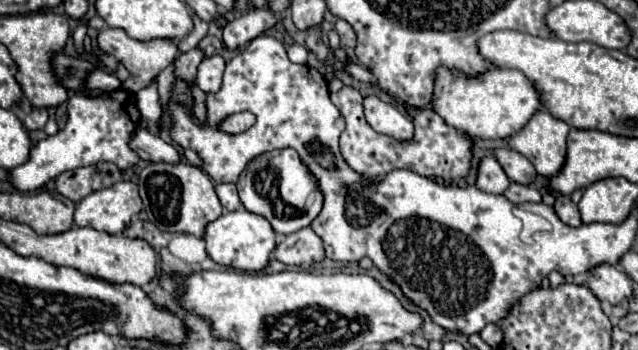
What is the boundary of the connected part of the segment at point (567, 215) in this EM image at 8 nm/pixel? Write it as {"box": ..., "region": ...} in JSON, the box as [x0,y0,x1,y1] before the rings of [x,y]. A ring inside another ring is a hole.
{"box":[555,196,581,226],"region":[[[557,196],[555,212],[557,212],[557,216],[559,216],[565,224],[569,224],[569,226],[581,226],[579,208],[577,208],[575,202],[571,202],[569,196]]]}

